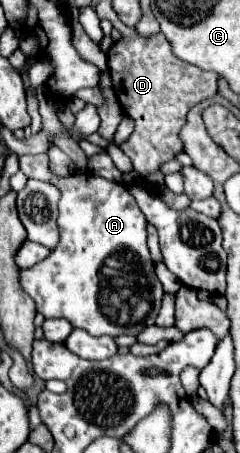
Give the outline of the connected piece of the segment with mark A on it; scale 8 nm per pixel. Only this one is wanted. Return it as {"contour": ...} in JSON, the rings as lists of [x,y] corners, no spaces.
{"contour":[[[20,155],[18,157],[20,171],[30,179],[42,179],[54,183],[62,197],[58,203],[60,217],[60,243],[58,247],[40,263],[30,269],[20,271],[20,283],[24,291],[34,299],[36,311],[42,313],[46,319],[64,317],[74,327],[88,331],[90,335],[138,335],[142,329],[154,325],[160,303],[164,297],[162,285],[154,273],[154,265],[150,261],[148,243],[146,243],[146,225],[144,213],[136,207],[132,195],[122,183],[112,183],[102,177],[86,173],[74,173],[66,179],[60,179],[50,173],[48,169],[48,155]]]}

